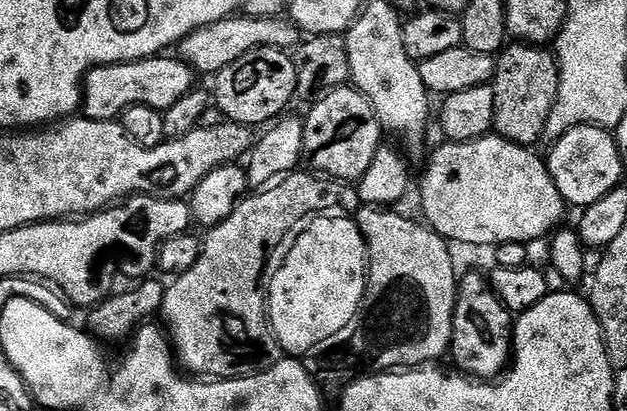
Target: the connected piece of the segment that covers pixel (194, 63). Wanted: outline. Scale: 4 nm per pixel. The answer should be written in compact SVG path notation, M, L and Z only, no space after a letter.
M248 17L220 19L211 25L203 25L195 29L188 37L182 39L179 44L179 52L181 51L179 59L192 68L198 76L216 77L224 67L231 65L231 61L239 61L243 53L251 53L260 47L296 48L299 43L297 35L299 36L297 24L285 17L279 19L250 19Z

